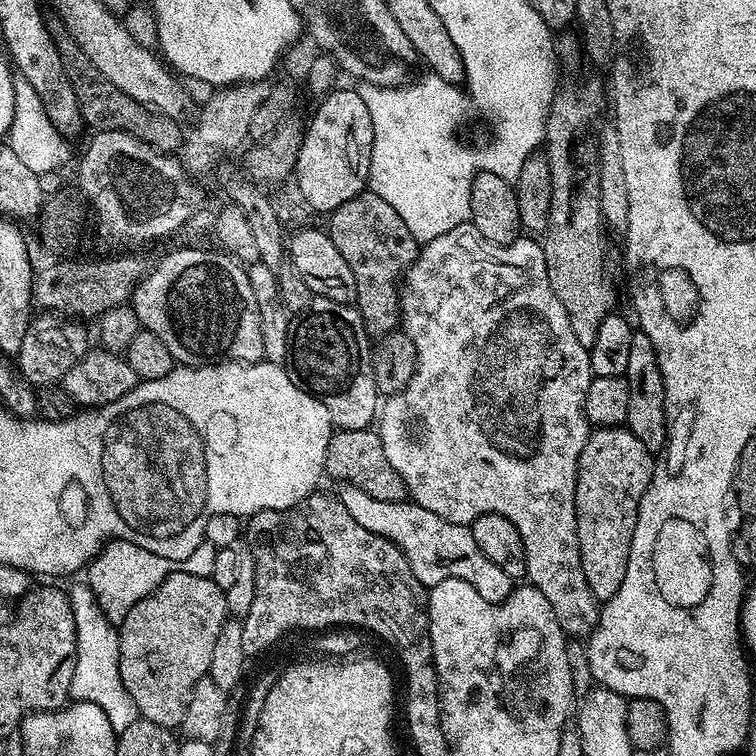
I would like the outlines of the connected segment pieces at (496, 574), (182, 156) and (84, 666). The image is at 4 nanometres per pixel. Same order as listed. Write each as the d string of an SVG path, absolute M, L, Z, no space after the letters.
M345 484L339 489L338 498L342 506L346 506L346 514L358 522L370 534L378 534L394 546L402 550L406 562L410 562L410 570L414 570L414 578L425 586L431 586L458 578L462 582L470 582L486 602L502 603L511 594L514 581L486 558L482 550L478 550L478 542L474 542L474 534L467 524L455 524L430 510L426 510L421 504L411 499L398 502L382 502L382 498L370 498L366 490L358 490L353 484Z
M186 78L184 87L198 105L196 124L189 130L182 130L177 140L177 157L185 169L194 176L211 170L223 161L231 152L233 146L240 147L244 140L249 139L250 121L261 102L270 96L273 83L268 80L252 81L250 83L229 85L219 89L202 79Z
M73 581L71 587L67 589L68 601L71 604L71 609L74 610L75 624L75 642L76 656L74 666L74 676L71 678L71 690L69 695L75 700L94 702L100 706L108 718L110 718L111 728L118 734L124 732L127 726L132 726L136 720L140 718L138 706L134 699L133 693L128 692L122 684L120 667L118 666L118 658L120 657L120 635L117 627L112 625L105 612L98 606L96 595L92 587L87 581Z

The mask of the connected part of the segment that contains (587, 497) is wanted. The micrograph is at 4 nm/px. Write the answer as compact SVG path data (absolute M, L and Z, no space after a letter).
M627 426L589 431L586 446L582 446L576 475L576 533L582 574L586 574L586 586L590 586L597 602L614 598L614 594L622 590L622 578L626 578L626 566L630 558L630 542L638 522L638 506L642 502L642 494L646 494L652 481L653 467L653 453L648 452L638 438L634 438Z

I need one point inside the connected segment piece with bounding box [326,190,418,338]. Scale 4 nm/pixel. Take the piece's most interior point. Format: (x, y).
(368, 233)

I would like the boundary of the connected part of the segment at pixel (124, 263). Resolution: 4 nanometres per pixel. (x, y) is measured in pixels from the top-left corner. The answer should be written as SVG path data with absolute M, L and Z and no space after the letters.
M122 255L88 262L62 260L48 265L33 279L33 303L46 312L83 319L90 316L98 318L112 307L125 305L131 299L133 289L147 275L148 265L140 258Z

